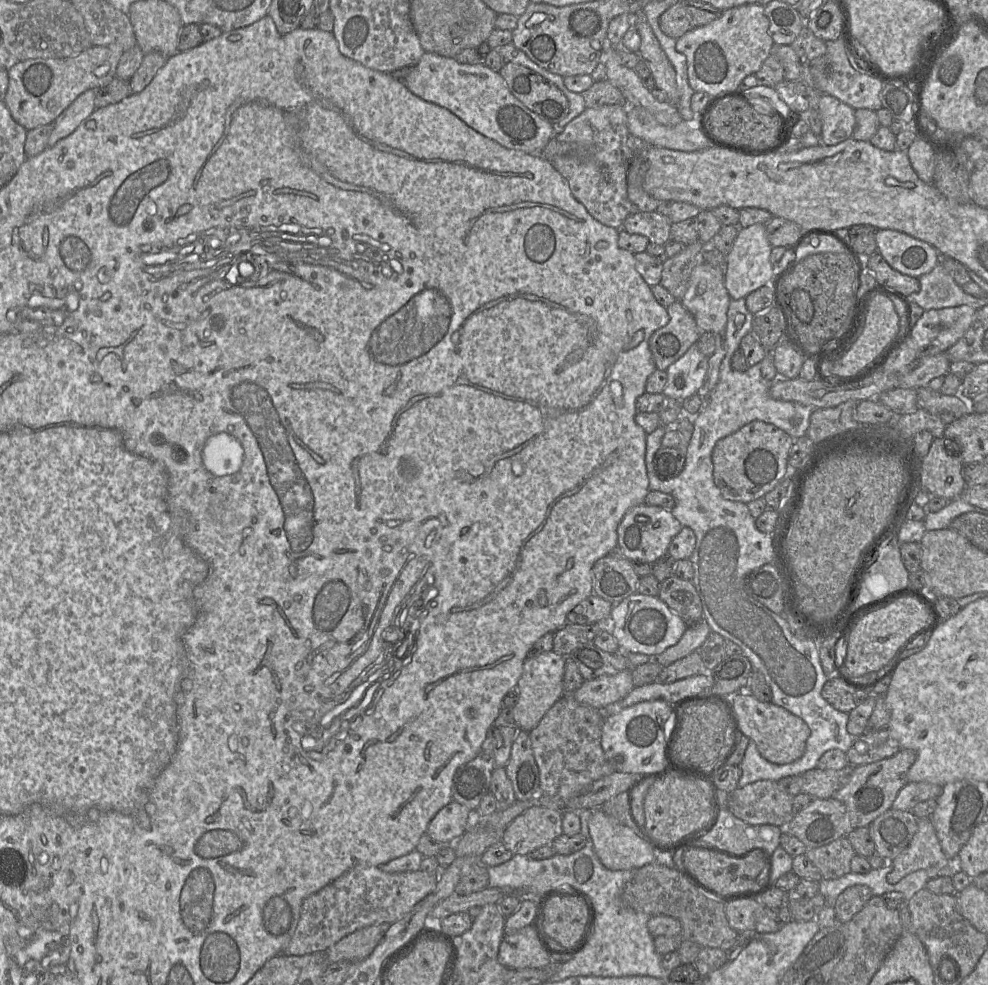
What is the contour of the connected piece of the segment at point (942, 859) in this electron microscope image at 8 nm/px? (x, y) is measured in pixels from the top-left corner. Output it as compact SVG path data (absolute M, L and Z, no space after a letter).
M929 818L918 819L918 830L908 847L888 863L892 865L892 870L887 874L890 884L921 869L928 870L929 878L952 869L952 861L943 852Z

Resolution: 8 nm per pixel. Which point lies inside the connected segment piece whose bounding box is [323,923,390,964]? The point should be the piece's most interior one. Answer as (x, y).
(356, 946)

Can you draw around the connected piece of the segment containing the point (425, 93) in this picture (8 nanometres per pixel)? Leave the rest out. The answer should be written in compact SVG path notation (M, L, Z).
M425 52L407 76L406 86L416 96L448 109L469 127L506 148L541 156L547 143L557 135L553 124L515 98L499 72L483 63L463 64Z

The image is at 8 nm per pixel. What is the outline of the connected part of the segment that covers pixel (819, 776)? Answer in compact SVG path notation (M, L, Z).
M848 764L840 770L822 770L819 768L811 769L801 775L802 792L809 794L812 799L829 799L841 789L850 779L855 766Z

